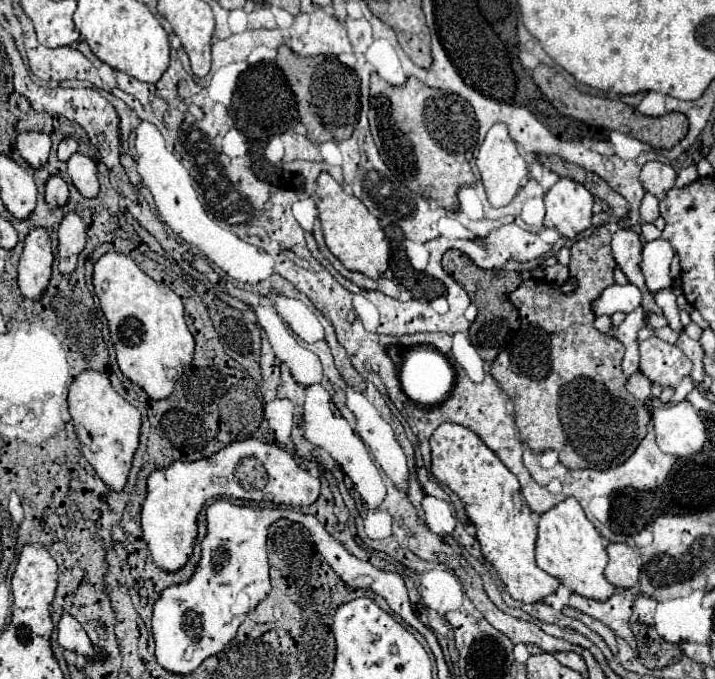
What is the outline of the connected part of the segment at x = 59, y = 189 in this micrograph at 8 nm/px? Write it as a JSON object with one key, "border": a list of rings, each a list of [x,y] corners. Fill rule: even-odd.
{"border":[[[60,175],[50,177],[46,183],[46,203],[52,207],[64,207],[68,203],[68,185]]]}

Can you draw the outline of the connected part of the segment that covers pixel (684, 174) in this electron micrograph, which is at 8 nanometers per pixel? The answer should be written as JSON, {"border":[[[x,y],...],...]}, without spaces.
{"border":[[[691,165],[680,169],[677,173],[677,178],[675,182],[675,187],[682,188],[688,186],[692,181],[698,179],[698,173],[696,173],[696,166]]]}

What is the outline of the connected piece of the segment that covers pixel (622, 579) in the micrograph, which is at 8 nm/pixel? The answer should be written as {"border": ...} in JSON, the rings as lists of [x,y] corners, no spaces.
{"border":[[[610,543],[606,547],[606,553],[610,557],[606,565],[606,579],[616,587],[616,589],[630,589],[638,583],[642,559],[640,555],[626,543]]]}

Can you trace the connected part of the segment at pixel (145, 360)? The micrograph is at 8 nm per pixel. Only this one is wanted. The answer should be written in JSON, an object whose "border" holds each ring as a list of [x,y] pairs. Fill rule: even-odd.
{"border":[[[114,251],[96,261],[94,291],[108,319],[120,371],[142,387],[150,399],[170,397],[176,379],[190,367],[194,357],[194,337],[186,327],[180,297],[164,283],[148,277],[130,257]]]}

